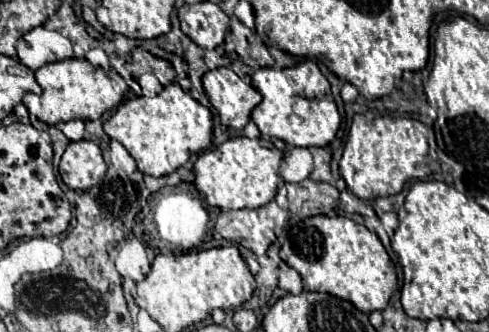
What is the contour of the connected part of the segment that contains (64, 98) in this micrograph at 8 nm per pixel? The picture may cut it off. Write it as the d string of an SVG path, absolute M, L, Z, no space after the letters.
M78 57L42 65L36 71L36 81L42 87L42 94L28 92L23 96L22 103L31 116L48 125L56 125L60 121L72 121L72 119L96 121L106 111L119 105L124 100L126 91L129 90L123 78L114 70L106 72L102 67L94 67L90 61Z

